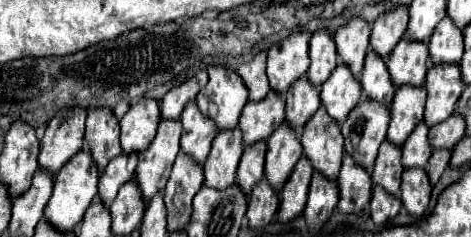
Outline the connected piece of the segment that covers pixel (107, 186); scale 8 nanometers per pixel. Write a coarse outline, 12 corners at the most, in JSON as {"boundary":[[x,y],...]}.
{"boundary":[[121,153],[99,177],[99,199],[111,207],[135,175],[137,155]]}

